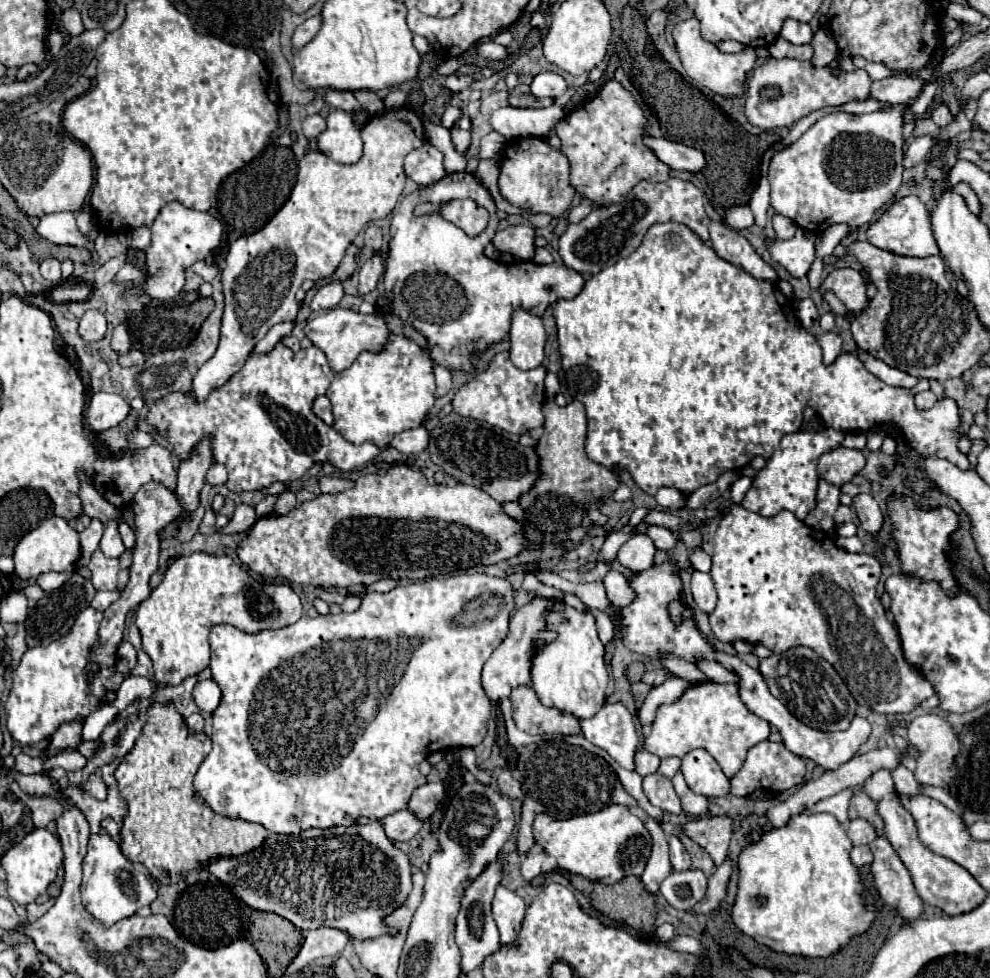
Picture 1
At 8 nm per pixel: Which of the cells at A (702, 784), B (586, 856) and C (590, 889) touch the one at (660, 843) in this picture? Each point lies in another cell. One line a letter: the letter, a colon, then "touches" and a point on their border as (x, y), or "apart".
A: apart
B: touches (651, 844)
C: touches (644, 886)

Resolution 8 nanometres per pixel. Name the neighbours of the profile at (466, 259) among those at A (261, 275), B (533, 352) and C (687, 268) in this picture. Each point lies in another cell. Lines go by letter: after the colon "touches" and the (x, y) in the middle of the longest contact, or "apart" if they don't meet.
A: touches (397, 204)
B: touches (512, 315)
C: touches (571, 298)

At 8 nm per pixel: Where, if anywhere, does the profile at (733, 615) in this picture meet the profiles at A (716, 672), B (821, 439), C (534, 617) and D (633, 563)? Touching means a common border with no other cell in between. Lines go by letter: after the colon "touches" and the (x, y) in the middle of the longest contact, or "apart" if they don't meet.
A: apart
B: touches (773, 514)
C: apart
D: apart

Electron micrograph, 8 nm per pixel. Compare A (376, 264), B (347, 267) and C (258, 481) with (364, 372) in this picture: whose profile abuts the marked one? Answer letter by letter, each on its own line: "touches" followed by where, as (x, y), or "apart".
A: apart
B: apart
C: touches (353, 442)

